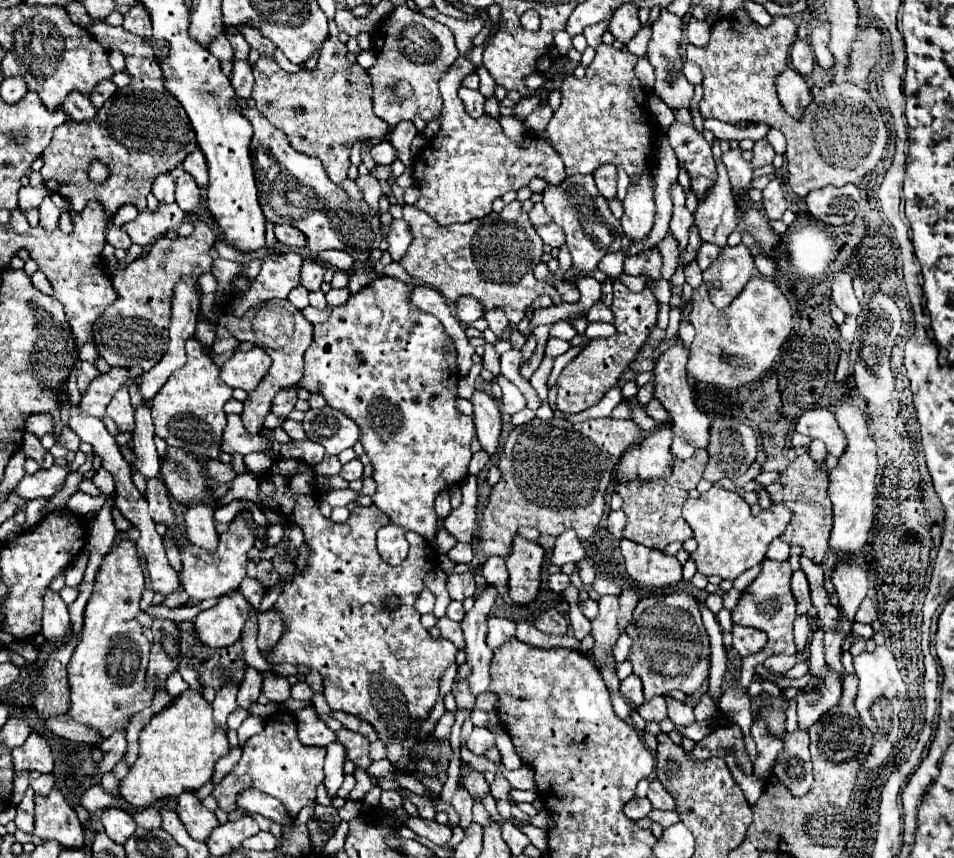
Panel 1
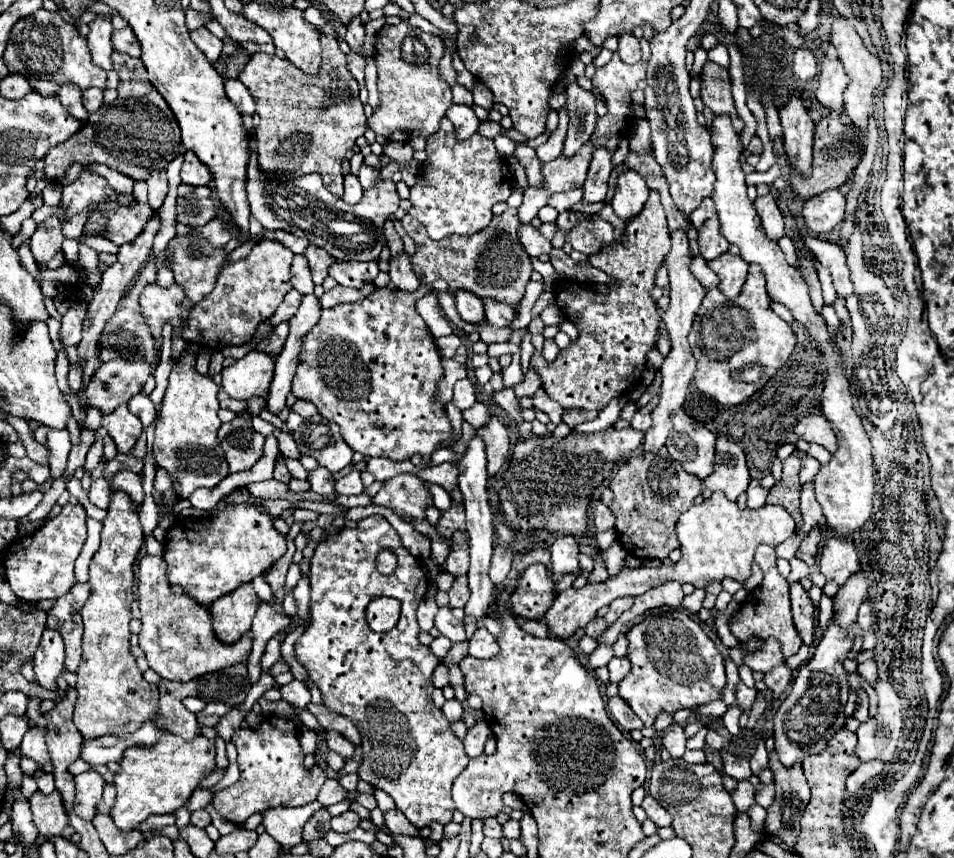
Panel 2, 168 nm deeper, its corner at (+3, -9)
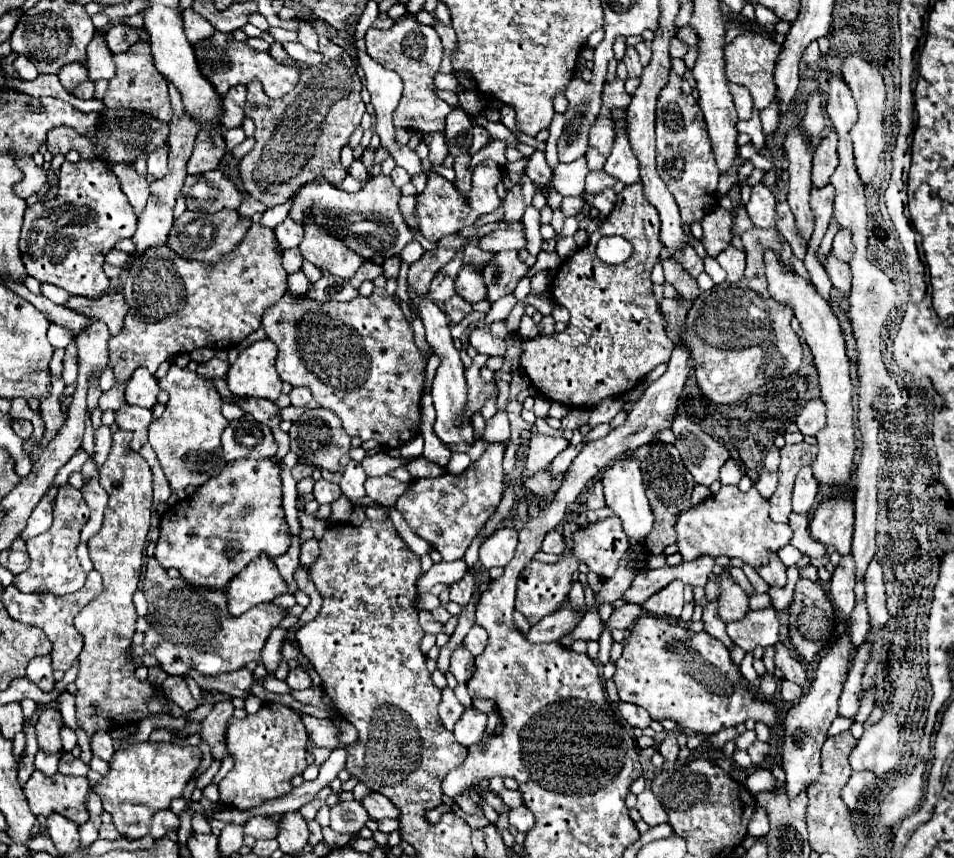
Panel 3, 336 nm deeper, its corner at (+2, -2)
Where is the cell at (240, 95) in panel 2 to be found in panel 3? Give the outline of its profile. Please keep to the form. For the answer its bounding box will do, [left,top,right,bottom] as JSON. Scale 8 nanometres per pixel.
[222,85,246,129]

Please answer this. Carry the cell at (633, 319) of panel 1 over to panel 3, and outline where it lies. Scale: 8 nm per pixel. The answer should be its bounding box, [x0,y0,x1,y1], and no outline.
[520,183,674,409]

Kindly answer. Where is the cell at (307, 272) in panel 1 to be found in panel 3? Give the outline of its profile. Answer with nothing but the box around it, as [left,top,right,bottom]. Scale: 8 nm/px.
[282,247,302,273]

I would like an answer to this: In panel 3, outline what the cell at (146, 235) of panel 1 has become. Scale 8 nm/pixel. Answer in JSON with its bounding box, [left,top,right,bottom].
[20,159,136,297]

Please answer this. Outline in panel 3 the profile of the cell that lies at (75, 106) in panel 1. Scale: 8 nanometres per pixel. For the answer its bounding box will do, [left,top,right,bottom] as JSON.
[58,61,88,91]

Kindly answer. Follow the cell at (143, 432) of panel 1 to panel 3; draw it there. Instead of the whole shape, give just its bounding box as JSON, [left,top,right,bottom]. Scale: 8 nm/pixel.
[126,367,160,409]

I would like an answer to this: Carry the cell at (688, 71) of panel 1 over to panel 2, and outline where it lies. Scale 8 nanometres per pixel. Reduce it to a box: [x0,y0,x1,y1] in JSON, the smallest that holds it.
[690,45,708,78]

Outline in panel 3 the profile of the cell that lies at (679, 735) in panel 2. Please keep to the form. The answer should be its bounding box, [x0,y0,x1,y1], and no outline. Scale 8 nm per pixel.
[658,735,680,763]

